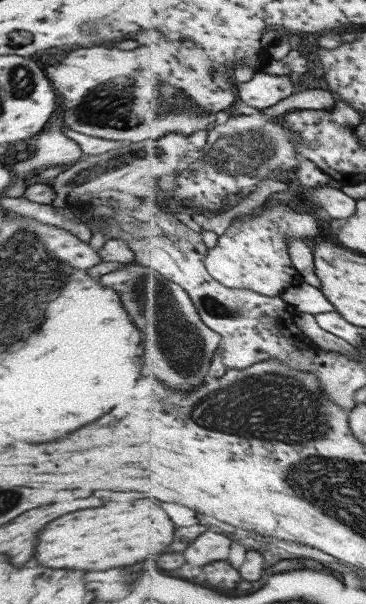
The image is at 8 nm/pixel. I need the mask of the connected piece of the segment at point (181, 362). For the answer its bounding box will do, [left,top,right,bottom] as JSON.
[98,262,224,390]

